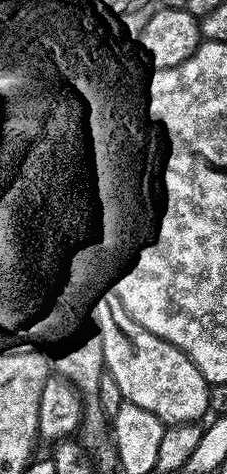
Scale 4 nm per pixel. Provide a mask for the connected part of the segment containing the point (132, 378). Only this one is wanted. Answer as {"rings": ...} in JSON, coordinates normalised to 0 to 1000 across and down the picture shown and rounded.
{"rings":[[[463,614],[405,629],[401,684],[454,724],[463,785],[507,800],[546,844],[634,859],[727,899],[881,890],[921,861],[921,802],[841,766],[841,757],[789,732],[665,707],[648,690],[595,681],[542,648],[524,622]]]}

